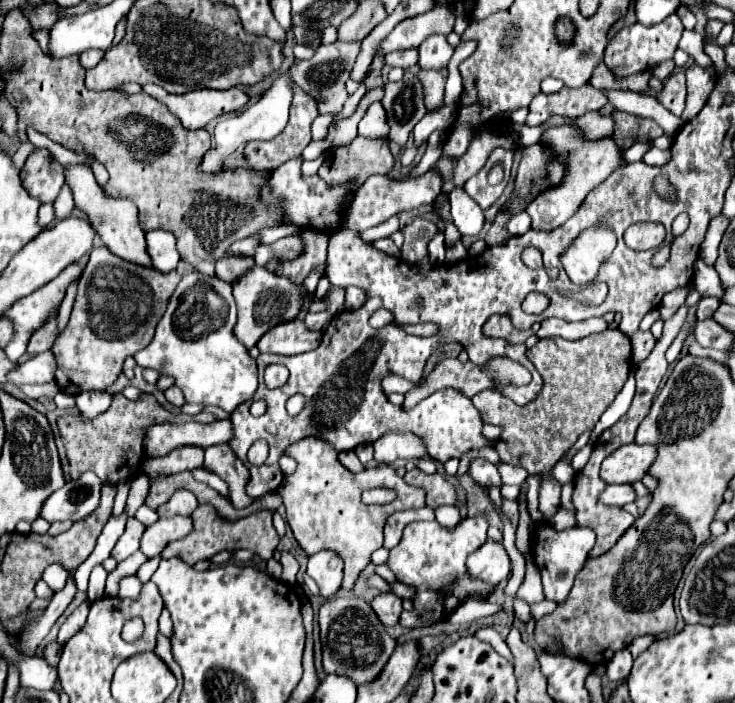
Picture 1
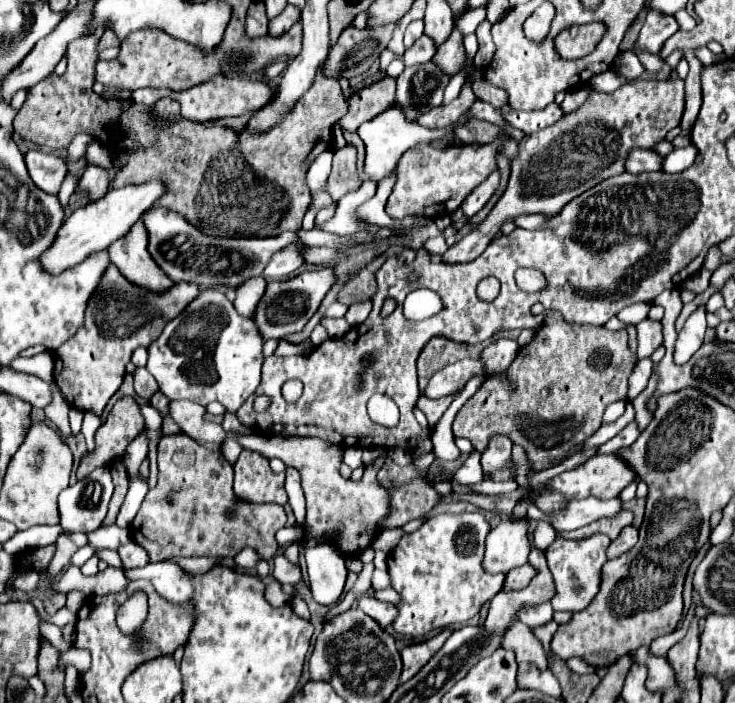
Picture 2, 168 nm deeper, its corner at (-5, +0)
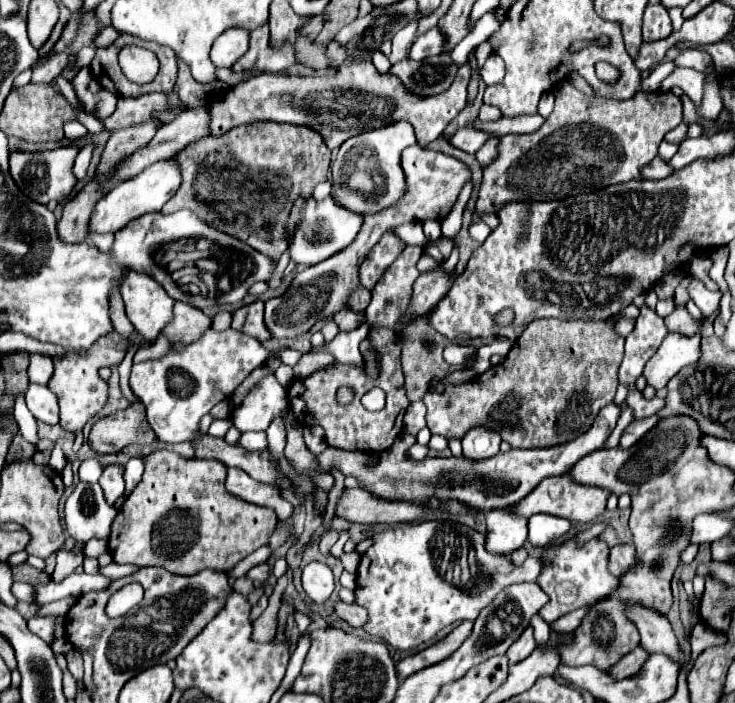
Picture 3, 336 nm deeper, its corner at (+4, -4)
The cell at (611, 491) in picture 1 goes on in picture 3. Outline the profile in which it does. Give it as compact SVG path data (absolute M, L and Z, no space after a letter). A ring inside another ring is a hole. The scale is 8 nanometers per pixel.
M534 514L532 518L528 518L528 540L532 542L532 546L546 548L550 542L564 536L570 528L574 528L574 522L550 514Z

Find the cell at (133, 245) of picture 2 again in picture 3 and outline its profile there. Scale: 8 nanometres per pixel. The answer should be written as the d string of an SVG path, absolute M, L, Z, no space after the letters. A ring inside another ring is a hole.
M124 268L120 294L126 304L126 314L134 328L150 342L172 320L174 300L148 274Z

